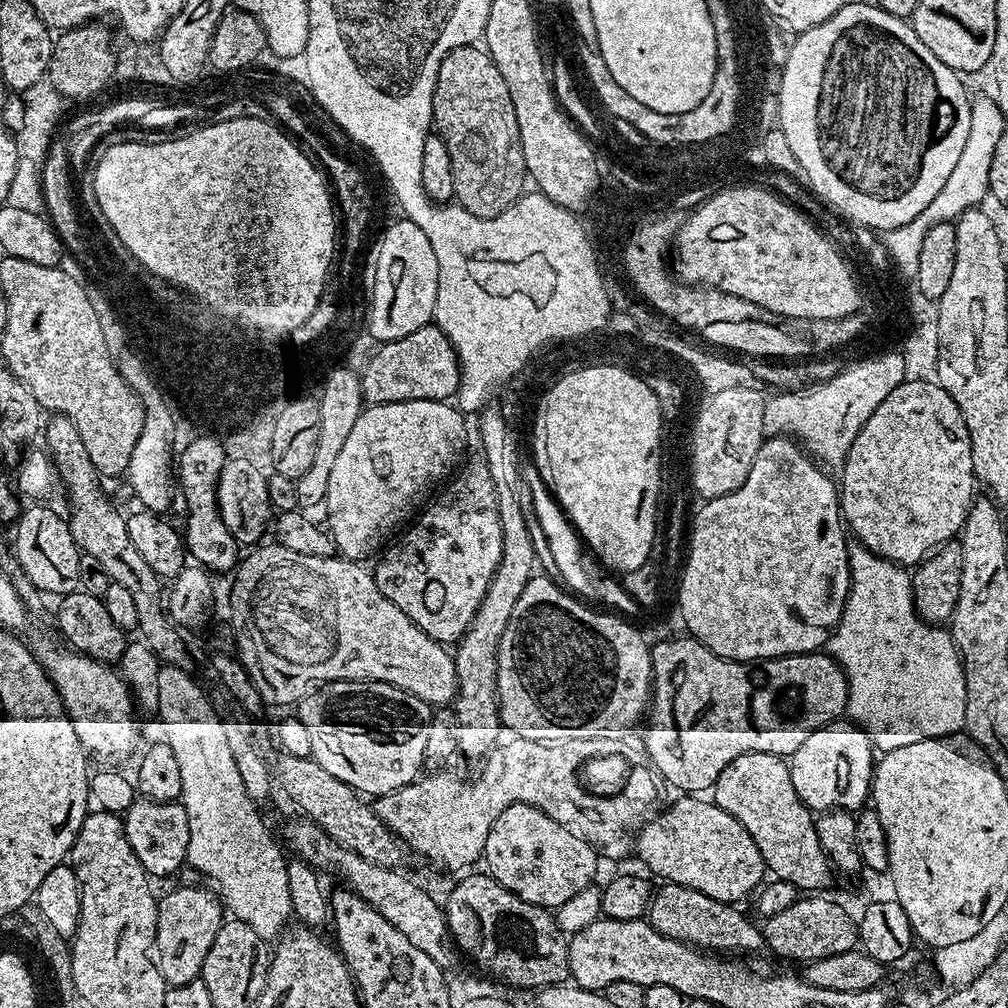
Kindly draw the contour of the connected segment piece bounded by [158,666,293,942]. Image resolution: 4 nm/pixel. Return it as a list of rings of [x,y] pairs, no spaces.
[[[162,666],[158,670],[158,716],[164,719],[164,732],[168,735],[165,736],[166,742],[170,750],[174,750],[174,758],[178,758],[178,771],[182,774],[180,800],[190,822],[187,863],[193,864],[217,884],[215,887],[223,907],[232,911],[229,912],[231,919],[246,922],[254,934],[268,942],[285,931],[289,923],[287,920],[293,915],[285,849],[276,845],[271,830],[260,817],[261,809],[246,794],[234,755],[229,751],[228,739],[225,739],[225,721],[212,708],[209,693],[204,688],[200,689],[192,674],[191,671],[171,666]]]

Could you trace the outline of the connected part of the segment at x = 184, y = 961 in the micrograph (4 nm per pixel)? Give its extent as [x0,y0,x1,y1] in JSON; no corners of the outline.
[154,888,222,985]

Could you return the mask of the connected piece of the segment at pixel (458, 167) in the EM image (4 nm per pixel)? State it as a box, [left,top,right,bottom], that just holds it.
[430,43,528,218]

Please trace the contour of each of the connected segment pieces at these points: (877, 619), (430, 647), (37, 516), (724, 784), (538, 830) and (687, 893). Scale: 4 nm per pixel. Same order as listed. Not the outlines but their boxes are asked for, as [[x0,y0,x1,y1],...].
[[826,546,966,753],[231,542,458,706],[14,502,81,594],[714,752,834,890],[482,804,598,910],[646,883,765,954]]

